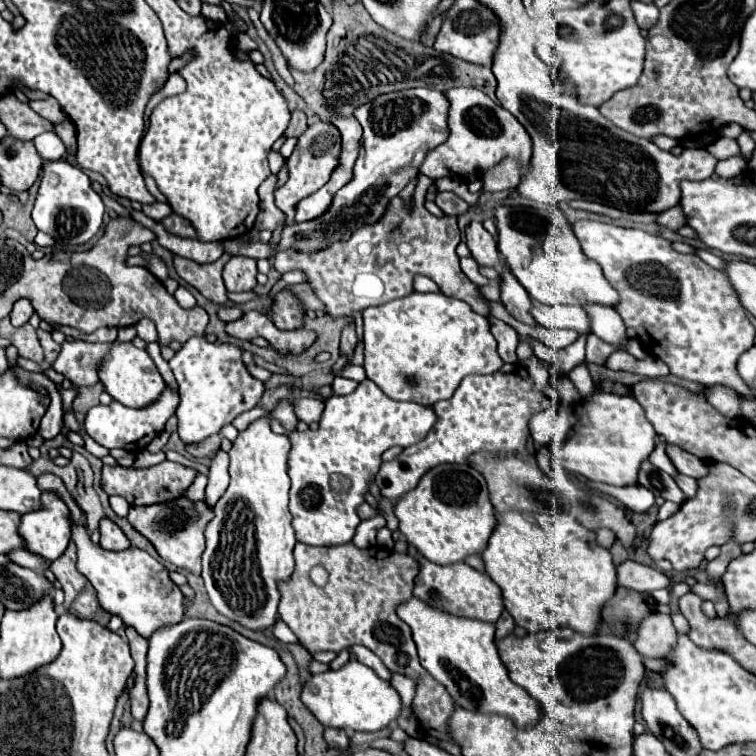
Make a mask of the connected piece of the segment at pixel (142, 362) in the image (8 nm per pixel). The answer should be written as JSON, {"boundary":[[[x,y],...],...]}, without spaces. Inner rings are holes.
{"boundary":[[[115,341],[109,349],[109,353],[101,359],[99,365],[99,381],[103,383],[105,391],[125,407],[145,407],[153,403],[161,391],[165,389],[165,381],[159,375],[153,359],[149,357],[147,351],[137,349],[133,343],[119,343]]]}

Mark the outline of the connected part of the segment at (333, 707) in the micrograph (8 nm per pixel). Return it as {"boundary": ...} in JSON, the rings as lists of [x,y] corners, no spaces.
{"boundary":[[[347,661],[337,671],[325,671],[311,675],[301,689],[301,703],[321,721],[323,727],[337,727],[351,731],[379,731],[395,721],[401,701],[399,693],[387,683],[381,681],[373,669],[361,665],[359,661]]]}

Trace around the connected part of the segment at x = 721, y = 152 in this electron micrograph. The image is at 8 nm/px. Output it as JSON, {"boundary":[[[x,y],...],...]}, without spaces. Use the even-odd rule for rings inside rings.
{"boundary":[[[721,137],[721,139],[717,139],[715,143],[711,143],[711,145],[707,147],[707,151],[709,151],[713,157],[717,157],[717,159],[729,159],[729,157],[739,155],[739,145],[737,145],[737,141],[733,141],[733,139]]]}

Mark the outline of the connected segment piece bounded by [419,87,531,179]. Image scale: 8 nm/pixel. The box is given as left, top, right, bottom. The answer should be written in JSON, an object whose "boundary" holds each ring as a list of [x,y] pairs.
{"boundary":[[[457,87],[447,91],[449,97],[449,137],[443,145],[427,153],[421,173],[439,177],[459,177],[465,179],[471,173],[483,173],[495,167],[501,159],[513,157],[523,163],[531,159],[531,139],[523,125],[499,103],[489,99],[483,91],[473,87]]]}

